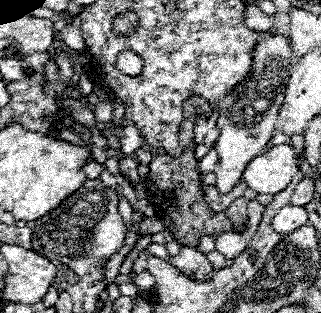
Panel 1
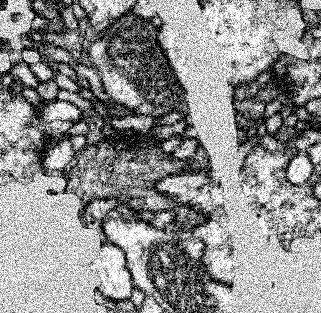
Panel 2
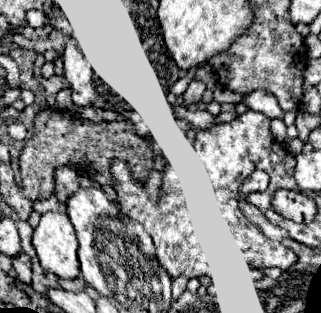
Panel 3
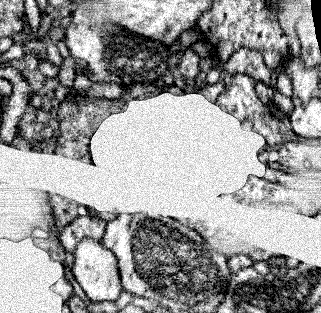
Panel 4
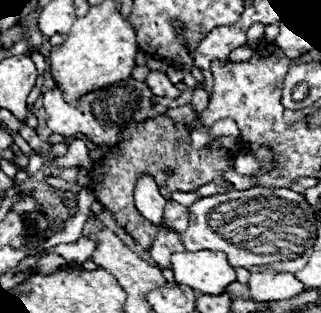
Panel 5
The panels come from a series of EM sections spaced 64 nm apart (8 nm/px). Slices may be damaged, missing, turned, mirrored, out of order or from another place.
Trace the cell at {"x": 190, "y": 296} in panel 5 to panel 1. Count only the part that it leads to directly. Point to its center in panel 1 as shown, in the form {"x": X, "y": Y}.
{"x": 289, "y": 217}

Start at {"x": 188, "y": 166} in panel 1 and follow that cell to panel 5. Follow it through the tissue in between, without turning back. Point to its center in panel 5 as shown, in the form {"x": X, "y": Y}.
{"x": 164, "y": 149}

